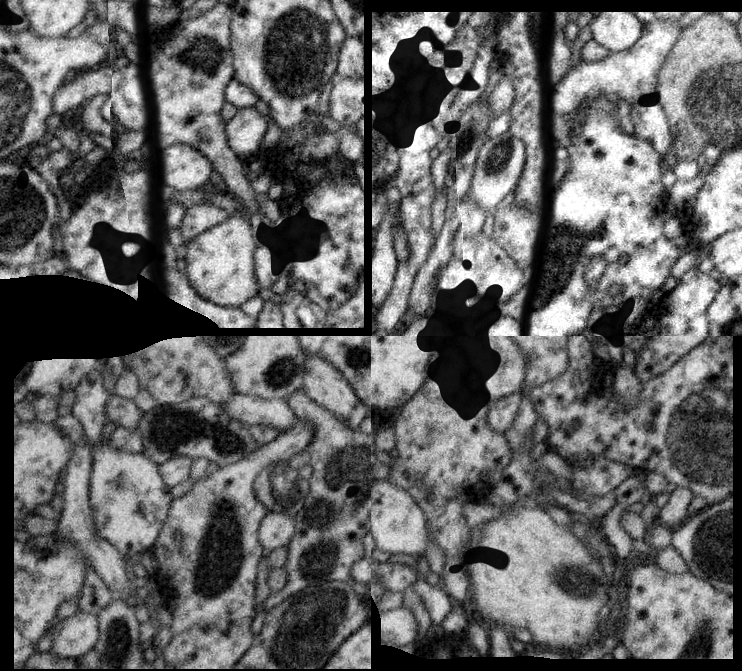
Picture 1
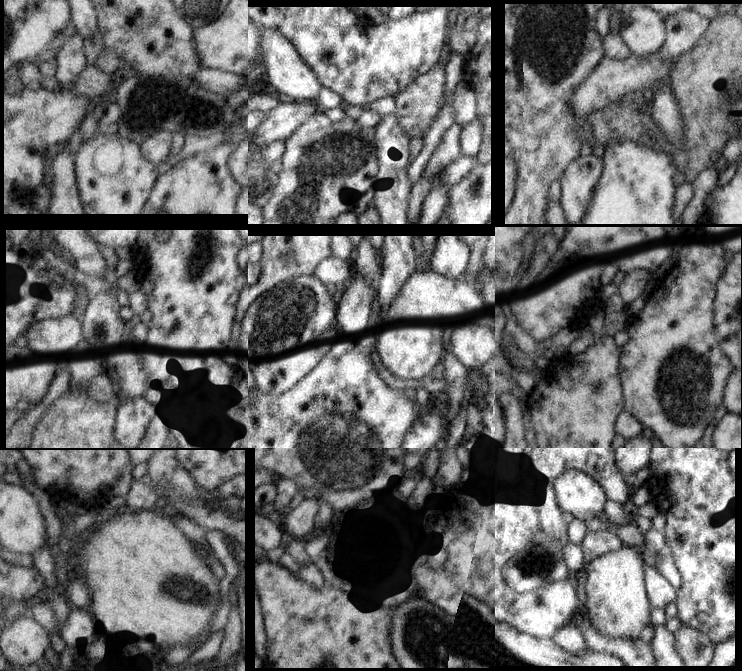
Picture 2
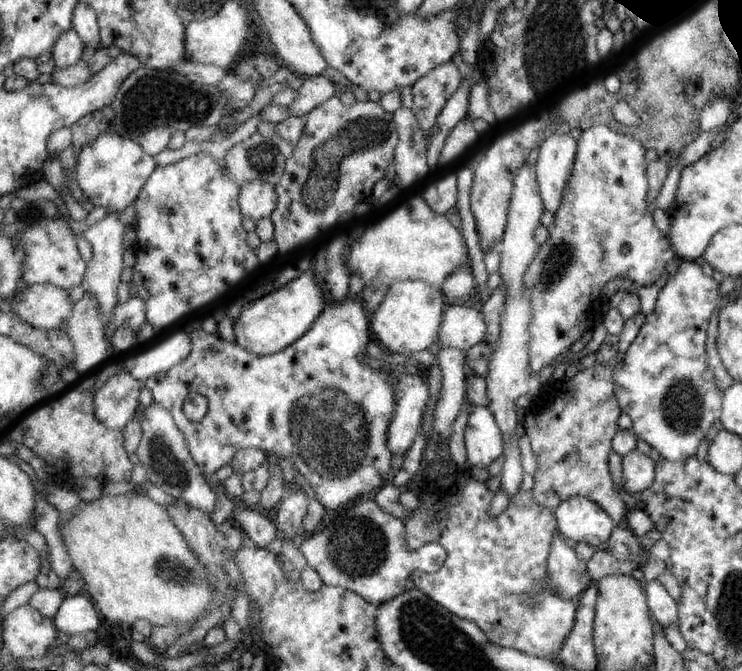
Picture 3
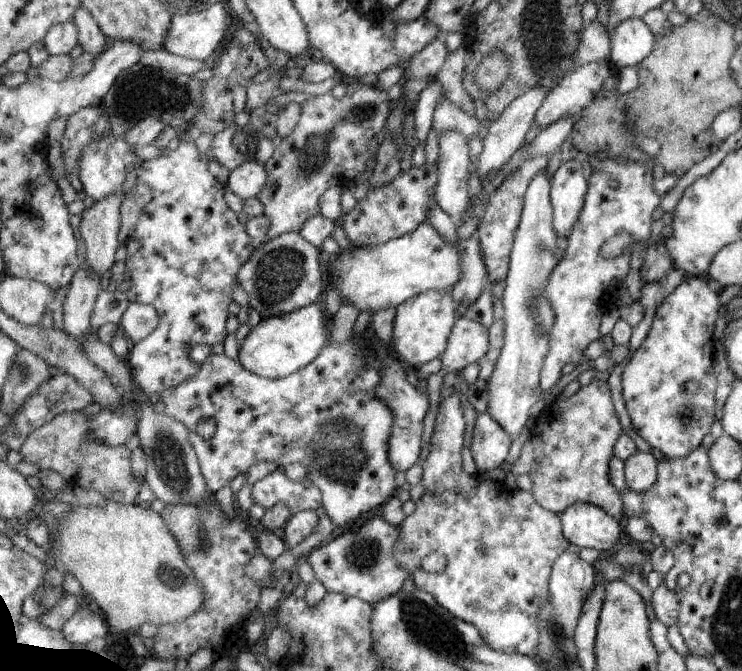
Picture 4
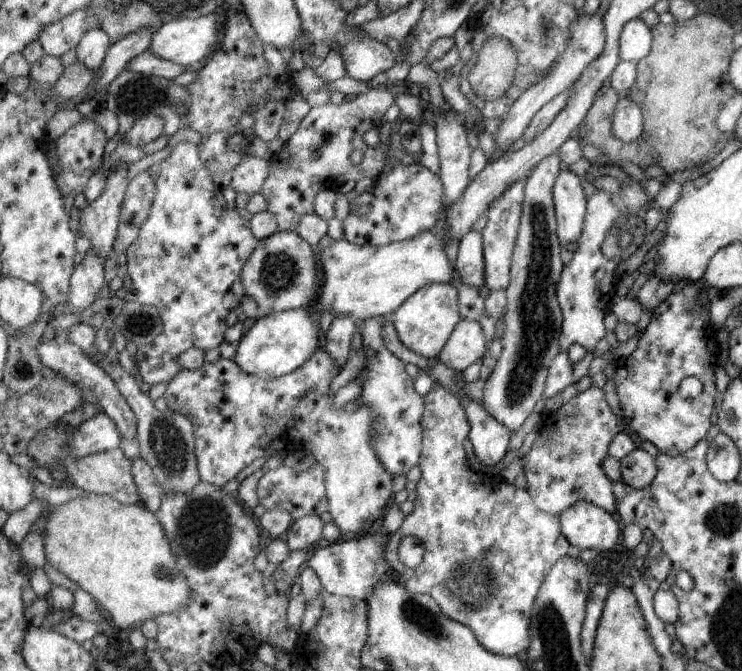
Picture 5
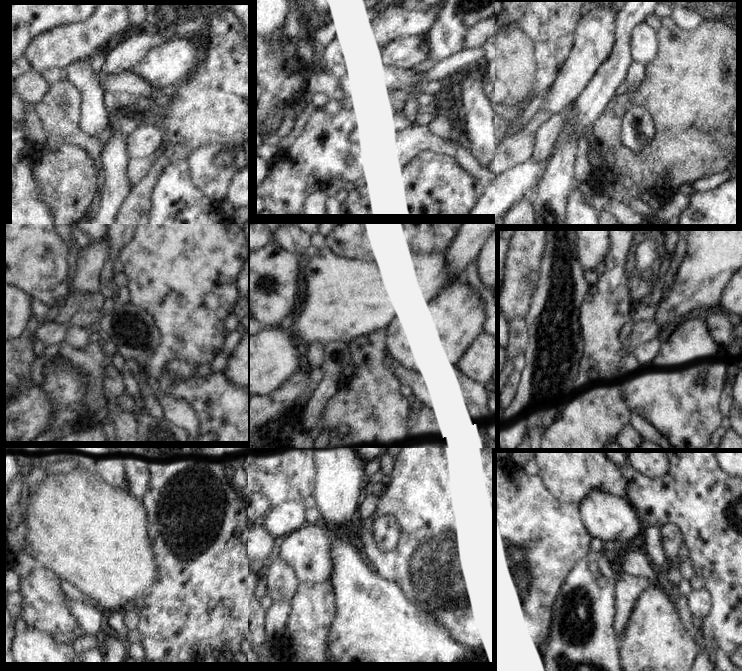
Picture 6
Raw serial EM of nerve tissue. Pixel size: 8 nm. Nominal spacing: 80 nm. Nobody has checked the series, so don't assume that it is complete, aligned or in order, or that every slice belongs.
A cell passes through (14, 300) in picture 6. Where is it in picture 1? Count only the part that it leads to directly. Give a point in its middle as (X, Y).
(78, 635)

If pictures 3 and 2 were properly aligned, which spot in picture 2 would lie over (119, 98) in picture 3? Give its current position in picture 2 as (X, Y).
(118, 104)

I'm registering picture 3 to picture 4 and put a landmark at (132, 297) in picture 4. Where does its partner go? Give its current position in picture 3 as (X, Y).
(142, 313)

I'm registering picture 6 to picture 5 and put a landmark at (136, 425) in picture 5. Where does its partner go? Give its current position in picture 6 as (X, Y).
(131, 434)

